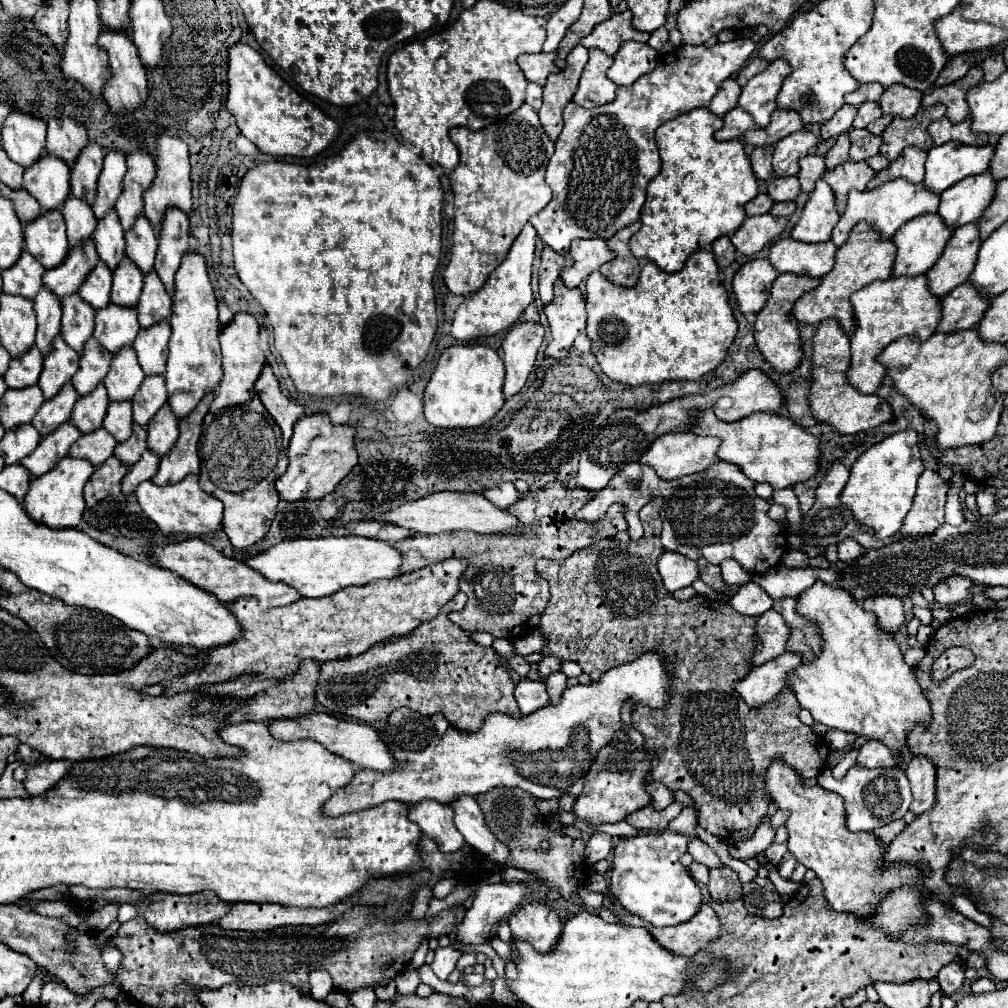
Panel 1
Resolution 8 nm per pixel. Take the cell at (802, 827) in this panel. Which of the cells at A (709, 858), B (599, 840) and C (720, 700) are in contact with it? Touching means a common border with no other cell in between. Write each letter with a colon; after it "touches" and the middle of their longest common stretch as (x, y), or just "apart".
A: apart
B: apart
C: touches (766, 771)

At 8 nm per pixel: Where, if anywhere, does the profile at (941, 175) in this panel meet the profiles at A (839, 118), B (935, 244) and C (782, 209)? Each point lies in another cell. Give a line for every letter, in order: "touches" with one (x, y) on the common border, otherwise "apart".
A: apart
B: apart
C: apart

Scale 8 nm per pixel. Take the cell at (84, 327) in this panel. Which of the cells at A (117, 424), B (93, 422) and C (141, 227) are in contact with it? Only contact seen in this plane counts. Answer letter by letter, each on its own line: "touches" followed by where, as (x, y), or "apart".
A: apart
B: apart
C: apart

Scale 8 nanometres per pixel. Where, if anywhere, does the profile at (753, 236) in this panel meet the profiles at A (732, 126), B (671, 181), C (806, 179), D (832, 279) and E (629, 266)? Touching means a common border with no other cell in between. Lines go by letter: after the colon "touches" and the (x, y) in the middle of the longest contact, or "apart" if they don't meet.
A: apart
B: touches (739, 226)
C: apart
D: apart
E: apart

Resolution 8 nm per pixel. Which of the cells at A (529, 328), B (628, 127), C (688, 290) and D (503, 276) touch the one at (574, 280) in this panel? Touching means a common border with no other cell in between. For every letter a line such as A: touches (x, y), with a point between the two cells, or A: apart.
A: apart
B: touches (585, 238)
C: touches (590, 273)
D: apart

